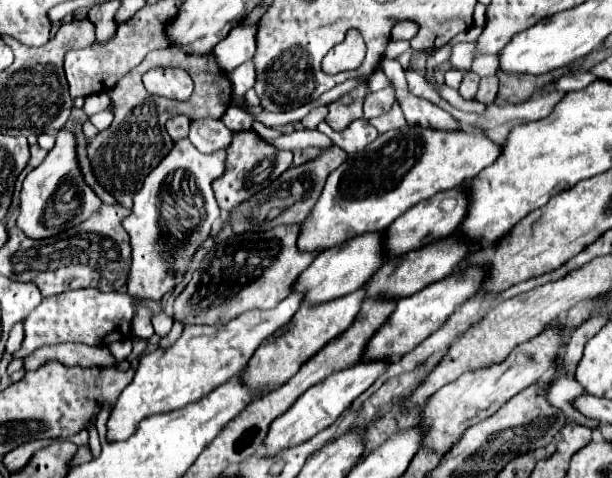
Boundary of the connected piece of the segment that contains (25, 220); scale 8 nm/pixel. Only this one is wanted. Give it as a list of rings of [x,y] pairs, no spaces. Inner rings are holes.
[[[59,130],[55,148],[35,170],[31,170],[25,176],[21,188],[21,214],[17,218],[17,226],[27,236],[49,238],[63,230],[69,230],[71,226],[79,226],[79,222],[85,222],[91,214],[99,212],[101,200],[83,180],[75,146],[75,134],[71,130]]]

